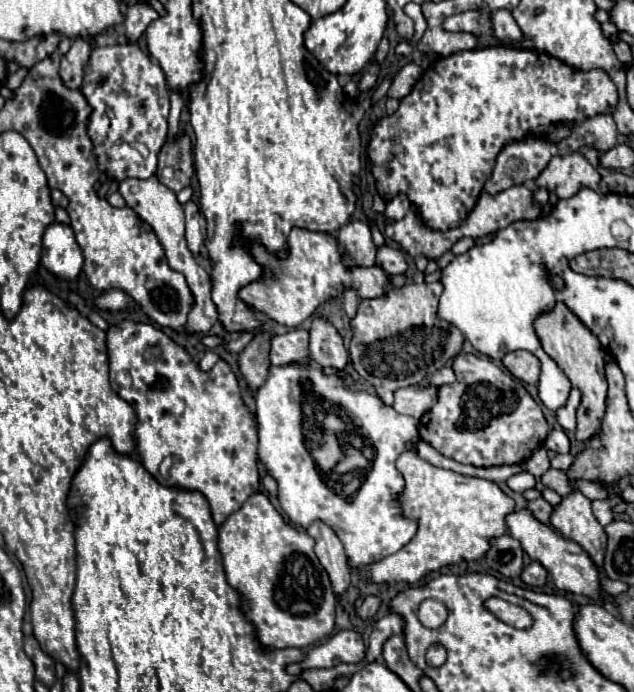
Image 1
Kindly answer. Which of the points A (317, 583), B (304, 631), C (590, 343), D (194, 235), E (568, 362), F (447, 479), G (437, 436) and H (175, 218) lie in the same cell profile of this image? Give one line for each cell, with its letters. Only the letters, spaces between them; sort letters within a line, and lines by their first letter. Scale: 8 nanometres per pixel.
A B
C E
D
F
G
H

